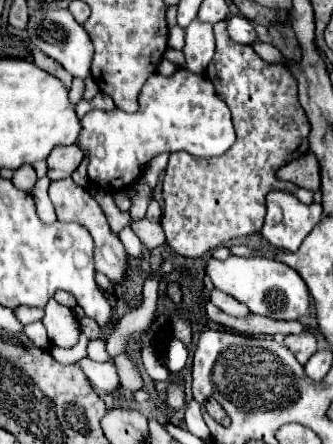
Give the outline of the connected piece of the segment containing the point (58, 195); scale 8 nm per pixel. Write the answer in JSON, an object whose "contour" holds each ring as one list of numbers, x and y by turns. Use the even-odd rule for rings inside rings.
{"contour":[[72,178,52,182,50,184,50,200,52,200,54,208,56,208,56,214,58,214,60,222,76,222,76,224,84,226,90,232,90,236,94,240,94,264,96,264,96,270,106,274,110,280,120,282,122,276,124,276,124,270,126,270,126,250,124,250,122,242,118,240,118,236,110,230,110,226,106,222,106,216,102,214,98,202,84,188,76,186]]}

